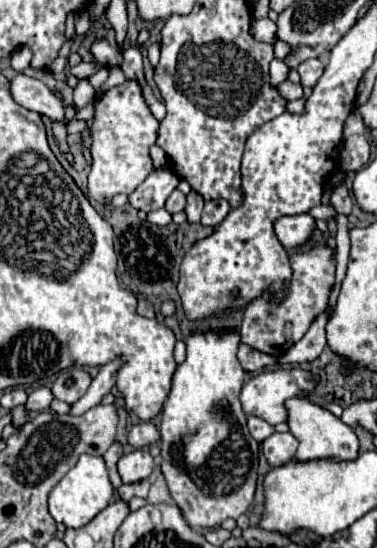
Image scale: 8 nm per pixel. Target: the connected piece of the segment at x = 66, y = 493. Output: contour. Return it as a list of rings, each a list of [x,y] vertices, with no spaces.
[[[81,455],[77,465],[49,493],[49,513],[53,515],[53,519],[57,523],[79,529],[111,503],[113,493],[115,493],[115,489],[109,481],[109,471],[107,471],[105,459],[99,455]]]

